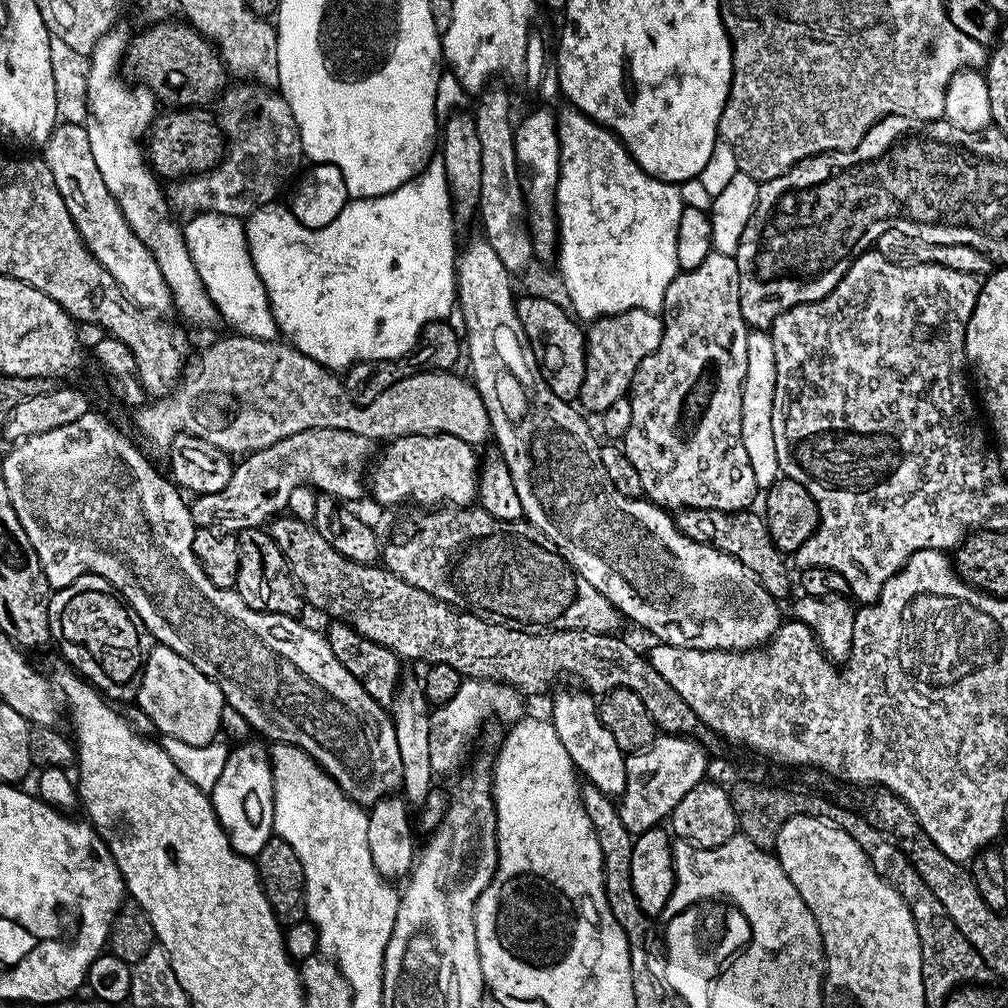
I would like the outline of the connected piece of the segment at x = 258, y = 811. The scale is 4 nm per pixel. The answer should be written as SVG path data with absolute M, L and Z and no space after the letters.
M263 743L260 744L240 744L237 748L233 747L226 758L226 767L222 769L210 794L212 809L234 850L249 858L259 856L262 846L266 846L266 842L274 835L272 761L269 749Z

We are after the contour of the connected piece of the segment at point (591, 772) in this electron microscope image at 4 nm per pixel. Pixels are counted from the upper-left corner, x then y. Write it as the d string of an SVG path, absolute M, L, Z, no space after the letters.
M579 691L560 692L553 698L552 713L550 713L552 725L554 730L558 730L558 738L562 738L562 746L566 746L566 754L570 754L577 773L587 783L593 784L608 796L619 798L626 786L626 762L624 761L626 753L618 746L618 742L614 742L614 734L610 734L608 727L600 721L597 701L587 691Z

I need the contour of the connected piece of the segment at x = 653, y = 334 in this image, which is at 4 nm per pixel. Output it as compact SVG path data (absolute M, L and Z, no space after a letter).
M626 310L591 321L586 328L586 378L582 380L579 407L585 413L602 414L606 406L618 402L618 398L628 396L634 374L638 366L642 366L642 358L658 350L663 333L663 319L657 313L646 310Z

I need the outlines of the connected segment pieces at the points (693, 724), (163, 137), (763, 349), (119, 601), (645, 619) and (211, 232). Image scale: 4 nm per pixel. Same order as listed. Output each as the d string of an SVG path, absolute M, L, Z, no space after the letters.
M289 514L271 521L270 534L282 550L288 570L307 603L309 600L318 611L332 616L328 618L351 624L359 636L365 636L386 646L401 658L421 660L424 666L454 666L454 670L458 670L461 677L511 684L529 697L546 691L559 676L577 676L585 684L581 685L592 694L612 692L616 688L634 690L634 694L642 698L646 710L650 710L650 718L661 733L670 736L693 736L701 742L707 741L707 736L710 736L710 729L700 722L698 714L694 714L690 706L686 706L686 698L682 698L682 694L678 694L678 690L670 686L670 682L666 682L666 678L662 678L658 670L654 670L651 659L647 655L640 656L639 650L631 648L626 641L619 640L619 635L584 632L580 628L525 630L508 622L497 622L492 618L475 616L472 612L461 612L459 608L452 608L446 602L435 600L433 596L426 594L426 590L410 586L410 582L398 578L383 566L365 566L350 562L350 558L338 554L338 550L334 550L334 546L330 546L330 542L326 542L326 538L322 538L309 521L298 520Z
M177 107L175 110L164 111L157 115L146 133L146 152L157 177L187 178L215 168L224 157L226 147L219 123L215 119L208 120L207 114L204 113L207 111L203 107Z
M752 330L746 342L746 378L742 390L742 446L750 457L757 489L767 490L781 475L778 454L774 454L774 386L776 385L776 363L774 362L774 342L764 330Z
M80 576L70 586L55 589L48 598L48 631L54 644L56 640L60 647L61 654L73 664L69 665L109 701L135 701L140 689L140 674L144 671L144 663L154 647L154 641L141 620L136 619L128 601L109 580L101 576Z
M479 239L474 241L465 252L463 249L459 253L455 266L458 308L459 311L464 311L465 329L463 328L463 331L466 333L466 360L472 363L470 380L471 383L476 385L478 394L488 411L488 417L492 423L491 435L494 440L496 436L496 442L501 450L499 453L512 474L514 488L518 490L518 498L522 498L524 519L539 535L545 536L552 543L552 547L571 563L577 576L586 578L586 582L590 582L590 586L594 586L594 590L601 592L616 607L621 617L628 619L629 616L638 627L645 628L650 635L656 636L652 638L655 638L659 643L678 646L679 648L697 648L698 650L756 650L767 645L772 637L779 632L782 623L780 608L776 605L779 604L777 597L770 595L764 589L764 583L752 573L752 570L742 562L738 562L730 554L719 552L716 548L710 547L709 544L694 542L694 538L682 534L675 519L660 505L652 503L647 498L623 496L618 494L618 490L614 490L610 478L606 478L606 469L602 466L601 441L596 440L591 426L583 420L585 417L569 401L558 398L558 394L554 394L548 389L548 383L544 381L544 376L540 373L540 365L536 363L532 353L532 345L528 343L524 335L524 327L516 316L517 297L512 296L513 277L506 270L506 266L502 266L502 258L498 258L498 254L494 254L494 250L489 246L487 239Z
M203 212L193 220L196 221L192 228L183 229L184 241L204 288L216 303L217 313L225 316L241 336L255 340L277 339L276 319L268 301L266 286L262 286L262 278L258 278L258 270L254 270L254 262L250 258L248 239L244 233L245 221L238 216L216 212Z

